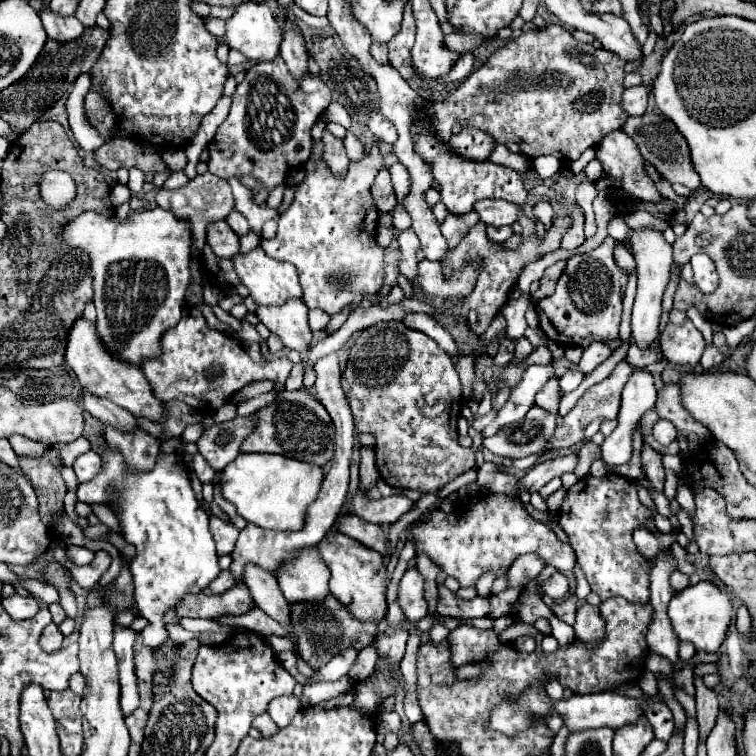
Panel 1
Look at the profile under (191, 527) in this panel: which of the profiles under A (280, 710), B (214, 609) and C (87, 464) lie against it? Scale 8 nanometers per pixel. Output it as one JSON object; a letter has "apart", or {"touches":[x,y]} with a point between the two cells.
{"A":"apart","B":{"touches":[186,596]},"C":{"touches":[96,475]}}

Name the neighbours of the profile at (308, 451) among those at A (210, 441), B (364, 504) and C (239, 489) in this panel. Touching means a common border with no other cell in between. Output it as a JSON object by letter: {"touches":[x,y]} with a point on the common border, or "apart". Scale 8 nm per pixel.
{"A":{"touches":[250,433]},"B":"apart","C":{"touches":[282,455]}}

